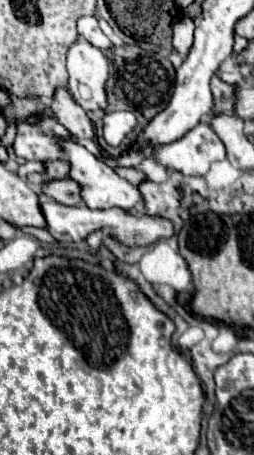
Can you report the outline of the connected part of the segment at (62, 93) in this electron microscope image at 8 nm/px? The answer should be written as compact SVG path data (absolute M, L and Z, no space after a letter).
M59 86L55 90L55 96L51 100L51 110L53 118L57 118L57 122L61 122L61 126L65 126L65 130L69 130L73 136L95 138L93 124L87 118L87 112L81 110L77 102L73 102L73 94L69 94L69 88Z

